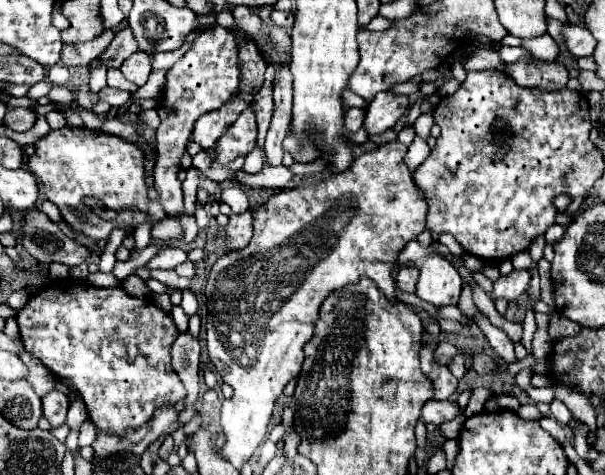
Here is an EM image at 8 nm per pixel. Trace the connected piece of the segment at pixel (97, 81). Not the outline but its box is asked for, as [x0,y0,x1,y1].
[89,61,107,93]

